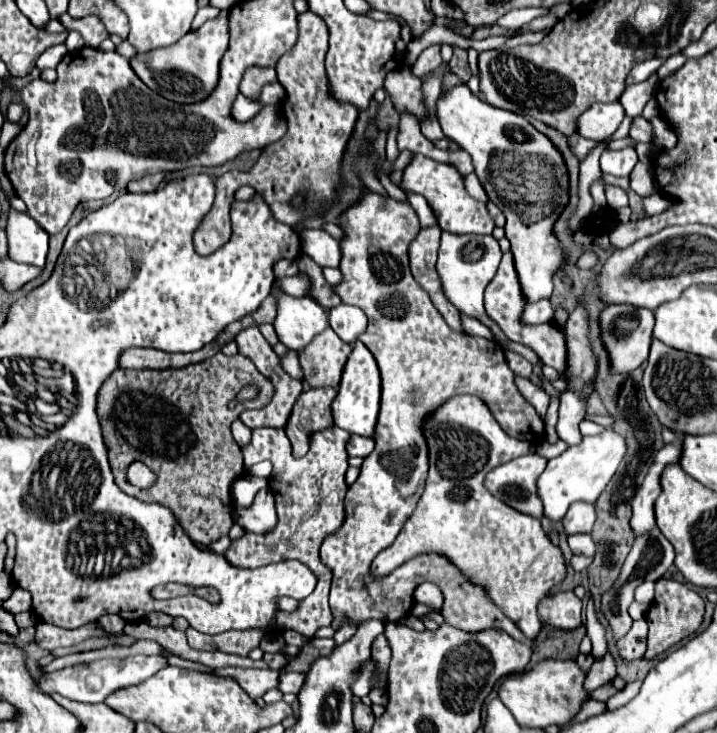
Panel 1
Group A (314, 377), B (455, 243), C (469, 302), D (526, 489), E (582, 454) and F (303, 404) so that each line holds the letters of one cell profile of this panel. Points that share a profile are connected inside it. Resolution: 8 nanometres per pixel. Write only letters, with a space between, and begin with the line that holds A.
A
B C
D
E
F

